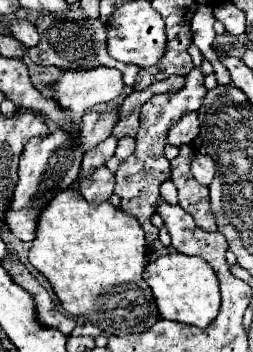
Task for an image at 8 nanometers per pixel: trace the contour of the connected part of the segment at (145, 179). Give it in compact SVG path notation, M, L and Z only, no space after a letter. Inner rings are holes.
M192 68L192 72L186 76L186 86L176 93L163 93L152 96L140 110L140 130L136 134L136 152L122 160L118 172L116 172L116 190L114 194L122 200L122 210L136 216L140 226L146 232L146 242L152 244L158 238L158 228L152 226L150 216L154 214L154 206L160 198L160 184L170 178L170 162L164 156L164 146L168 144L166 134L172 124L180 120L182 114L198 110L202 106L202 98L206 94L204 88L204 74L200 68ZM160 98L160 100L158 100Z

